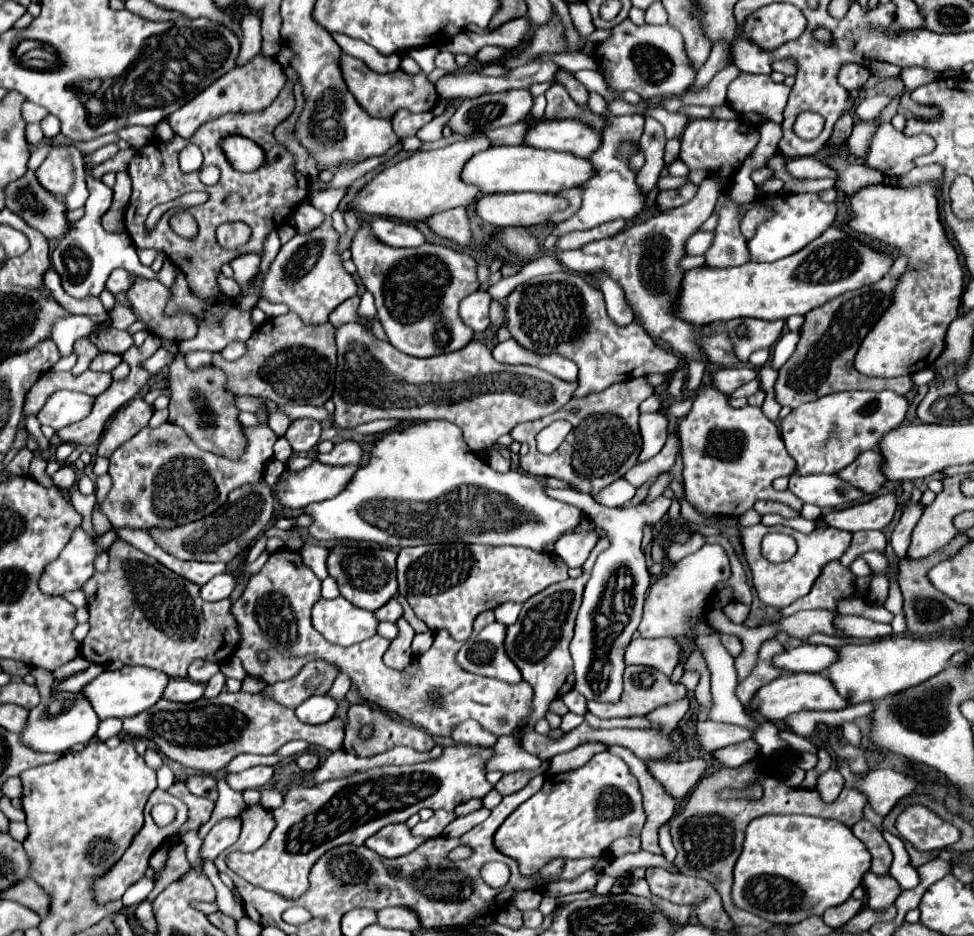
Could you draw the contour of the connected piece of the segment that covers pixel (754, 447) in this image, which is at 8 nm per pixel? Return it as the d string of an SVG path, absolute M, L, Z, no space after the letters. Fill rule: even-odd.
M709 374L703 376L703 384L691 412L679 420L677 428L681 438L685 498L701 512L713 516L739 516L757 500L781 502L801 512L803 502L793 492L777 492L771 486L775 478L791 476L797 468L785 450L777 426L763 416L761 408L731 408L727 396L711 388Z

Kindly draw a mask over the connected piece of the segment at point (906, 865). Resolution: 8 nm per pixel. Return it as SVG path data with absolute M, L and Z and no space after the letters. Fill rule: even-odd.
M883 830L883 838L887 840L891 852L893 852L893 862L891 862L891 868L889 868L889 874L899 882L899 886L903 890L911 890L919 884L919 874L917 870L911 866L911 862L905 858L905 846L903 846L903 840L893 836L891 832Z

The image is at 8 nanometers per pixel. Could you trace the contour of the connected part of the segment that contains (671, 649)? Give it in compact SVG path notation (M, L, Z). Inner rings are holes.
M637 638L625 650L625 664L651 666L671 678L681 656L683 648L673 638Z

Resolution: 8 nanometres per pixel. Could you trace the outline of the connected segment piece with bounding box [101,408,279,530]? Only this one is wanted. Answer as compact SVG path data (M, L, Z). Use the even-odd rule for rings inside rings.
M259 408L255 412L261 424L245 426L243 434L247 446L239 460L229 460L215 452L205 452L195 446L195 442L185 434L177 424L165 422L159 428L143 428L133 436L131 442L121 444L111 454L109 476L113 486L107 498L101 502L101 512L107 514L113 526L131 526L131 528L171 528L175 524L187 524L199 520L201 516L213 514L225 500L231 490L241 484L257 484L262 478L264 463L273 458L273 446L277 434L269 428L265 412ZM125 500L133 502L133 510L125 512Z

